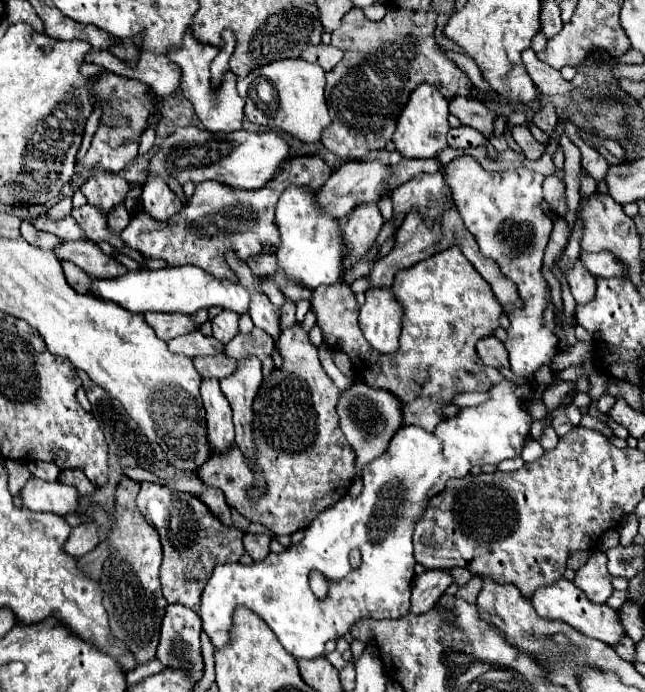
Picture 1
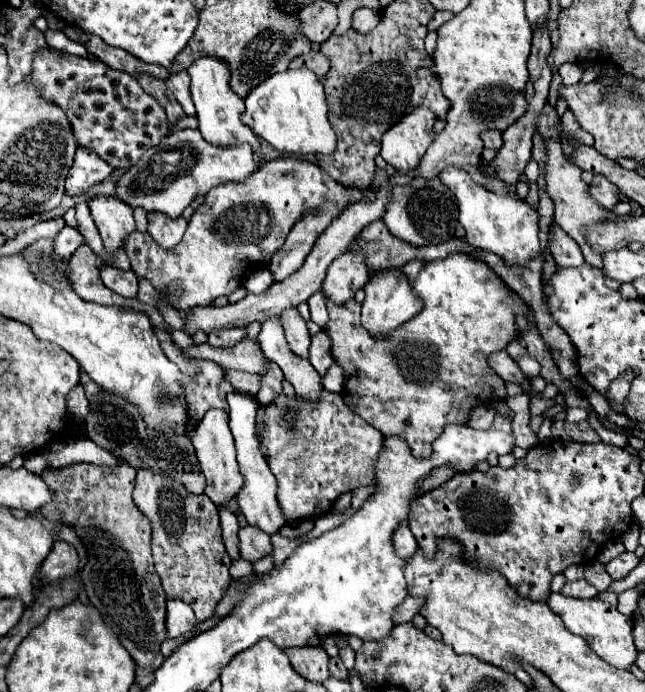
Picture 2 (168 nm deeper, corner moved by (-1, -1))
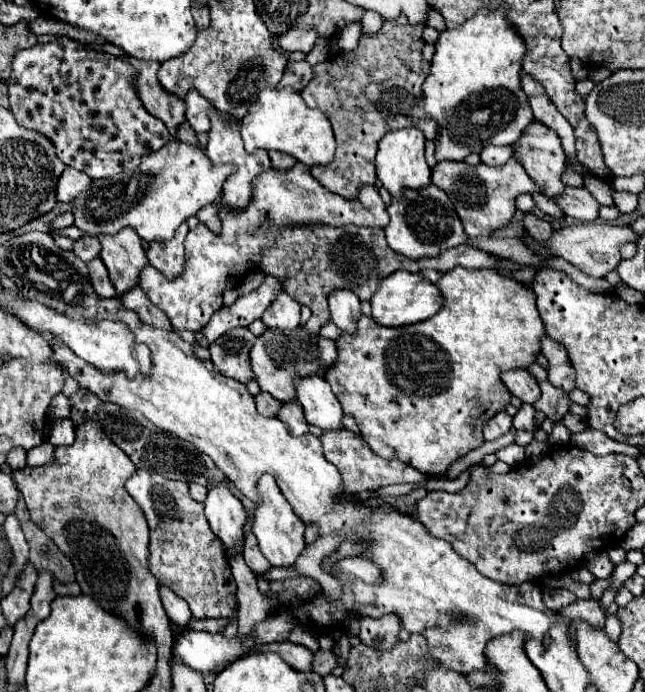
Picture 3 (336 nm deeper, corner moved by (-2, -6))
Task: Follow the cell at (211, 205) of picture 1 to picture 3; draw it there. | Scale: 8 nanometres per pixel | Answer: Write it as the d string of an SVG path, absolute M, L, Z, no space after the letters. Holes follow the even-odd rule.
M301 163L285 171L273 167L263 171L263 175L251 183L251 191L253 199L245 209L231 209L221 201L215 203L219 209L221 233L213 233L205 223L199 223L187 233L187 255L181 277L167 281L167 277L163 277L163 273L151 265L145 265L141 271L139 287L169 317L175 331L201 331L213 313L221 309L223 291L235 289L245 273L261 267L261 251L275 245L275 233L279 233L279 229L307 223L331 227L385 227L389 221L385 201L375 185L367 185L363 191L359 191L357 199L337 197L327 187L319 185L319 181L311 177L309 167Z

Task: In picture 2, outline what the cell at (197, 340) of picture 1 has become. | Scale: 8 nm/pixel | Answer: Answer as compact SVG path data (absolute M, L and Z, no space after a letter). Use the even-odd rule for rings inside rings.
M244 338L234 348L210 348L208 344L198 344L182 350L194 358L208 358L220 364L224 370L244 370L250 374L262 374L268 368L268 360L260 350L260 342L254 338Z

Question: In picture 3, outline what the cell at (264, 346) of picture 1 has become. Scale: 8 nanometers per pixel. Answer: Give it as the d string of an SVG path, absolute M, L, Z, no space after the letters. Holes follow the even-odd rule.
M297 401L281 403L277 419L283 421L289 427L291 435L303 435L303 433L307 433L307 421L303 417L303 407Z

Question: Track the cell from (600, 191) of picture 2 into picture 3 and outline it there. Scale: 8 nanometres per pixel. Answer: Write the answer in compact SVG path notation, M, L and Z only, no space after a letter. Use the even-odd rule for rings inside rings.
M569 187L557 199L559 207L565 215L575 217L579 221L595 221L599 217L599 201L585 187Z

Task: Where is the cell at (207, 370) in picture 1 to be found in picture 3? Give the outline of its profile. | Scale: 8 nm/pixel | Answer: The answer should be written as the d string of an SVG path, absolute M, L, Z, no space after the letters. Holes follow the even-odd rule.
M261 391L259 395L255 395L255 405L257 405L257 409L259 409L261 415L275 417L277 411L279 411L279 407L281 407L281 401L275 399L275 397L271 397L269 393L263 393Z

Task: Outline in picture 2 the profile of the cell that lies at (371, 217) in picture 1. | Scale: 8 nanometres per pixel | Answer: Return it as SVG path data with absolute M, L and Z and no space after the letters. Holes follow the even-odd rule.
M346 252L338 256L326 274L322 292L338 306L354 298L354 294L368 282L364 256L360 252Z

